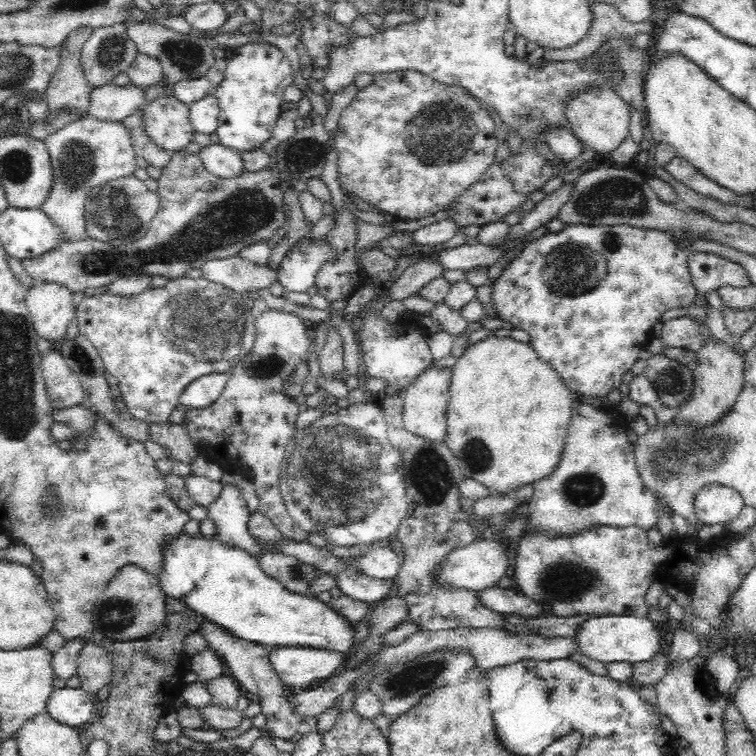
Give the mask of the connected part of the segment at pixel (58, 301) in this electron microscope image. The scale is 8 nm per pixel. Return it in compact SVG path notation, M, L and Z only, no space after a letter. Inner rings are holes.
M35 282L26 292L26 304L39 339L56 343L66 341L66 330L76 307L68 288L54 282Z

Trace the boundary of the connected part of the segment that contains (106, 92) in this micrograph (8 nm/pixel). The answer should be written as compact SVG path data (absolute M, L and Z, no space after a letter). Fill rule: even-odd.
M110 84L93 88L90 93L88 114L101 121L121 122L126 116L134 114L147 103L144 99L144 92L142 87L132 84L123 87Z

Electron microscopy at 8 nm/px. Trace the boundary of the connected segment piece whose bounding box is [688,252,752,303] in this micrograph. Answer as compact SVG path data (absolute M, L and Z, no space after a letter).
M689 252L688 271L696 287L698 301L704 302L710 291L720 286L747 287L752 285L740 263L706 252Z

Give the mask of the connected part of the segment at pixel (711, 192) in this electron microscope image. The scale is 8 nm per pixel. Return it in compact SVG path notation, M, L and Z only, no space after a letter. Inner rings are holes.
M678 155L672 158L672 162L662 167L672 177L676 177L676 180L682 182L682 184L685 184L698 194L719 200L724 204L740 204L752 208L752 196L738 195L738 193L718 185L718 183L704 176L696 167Z

